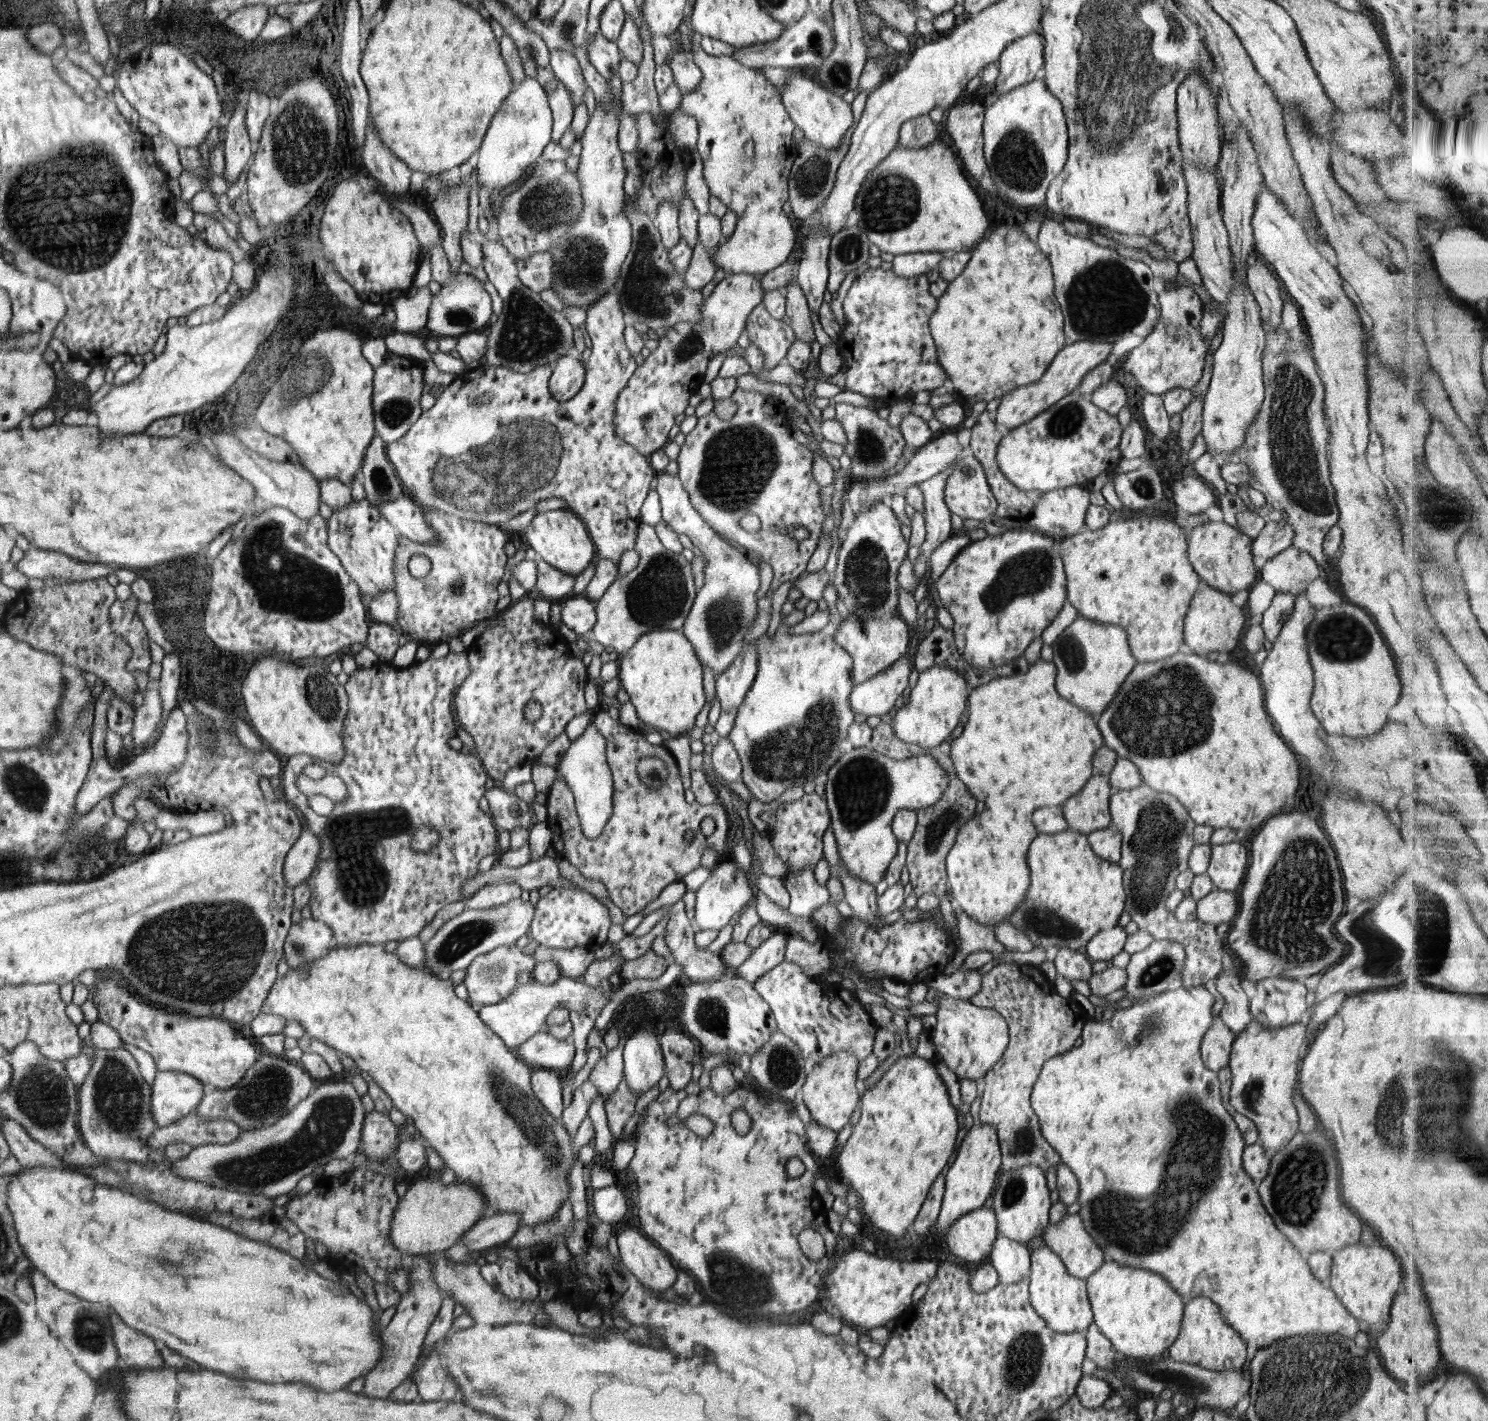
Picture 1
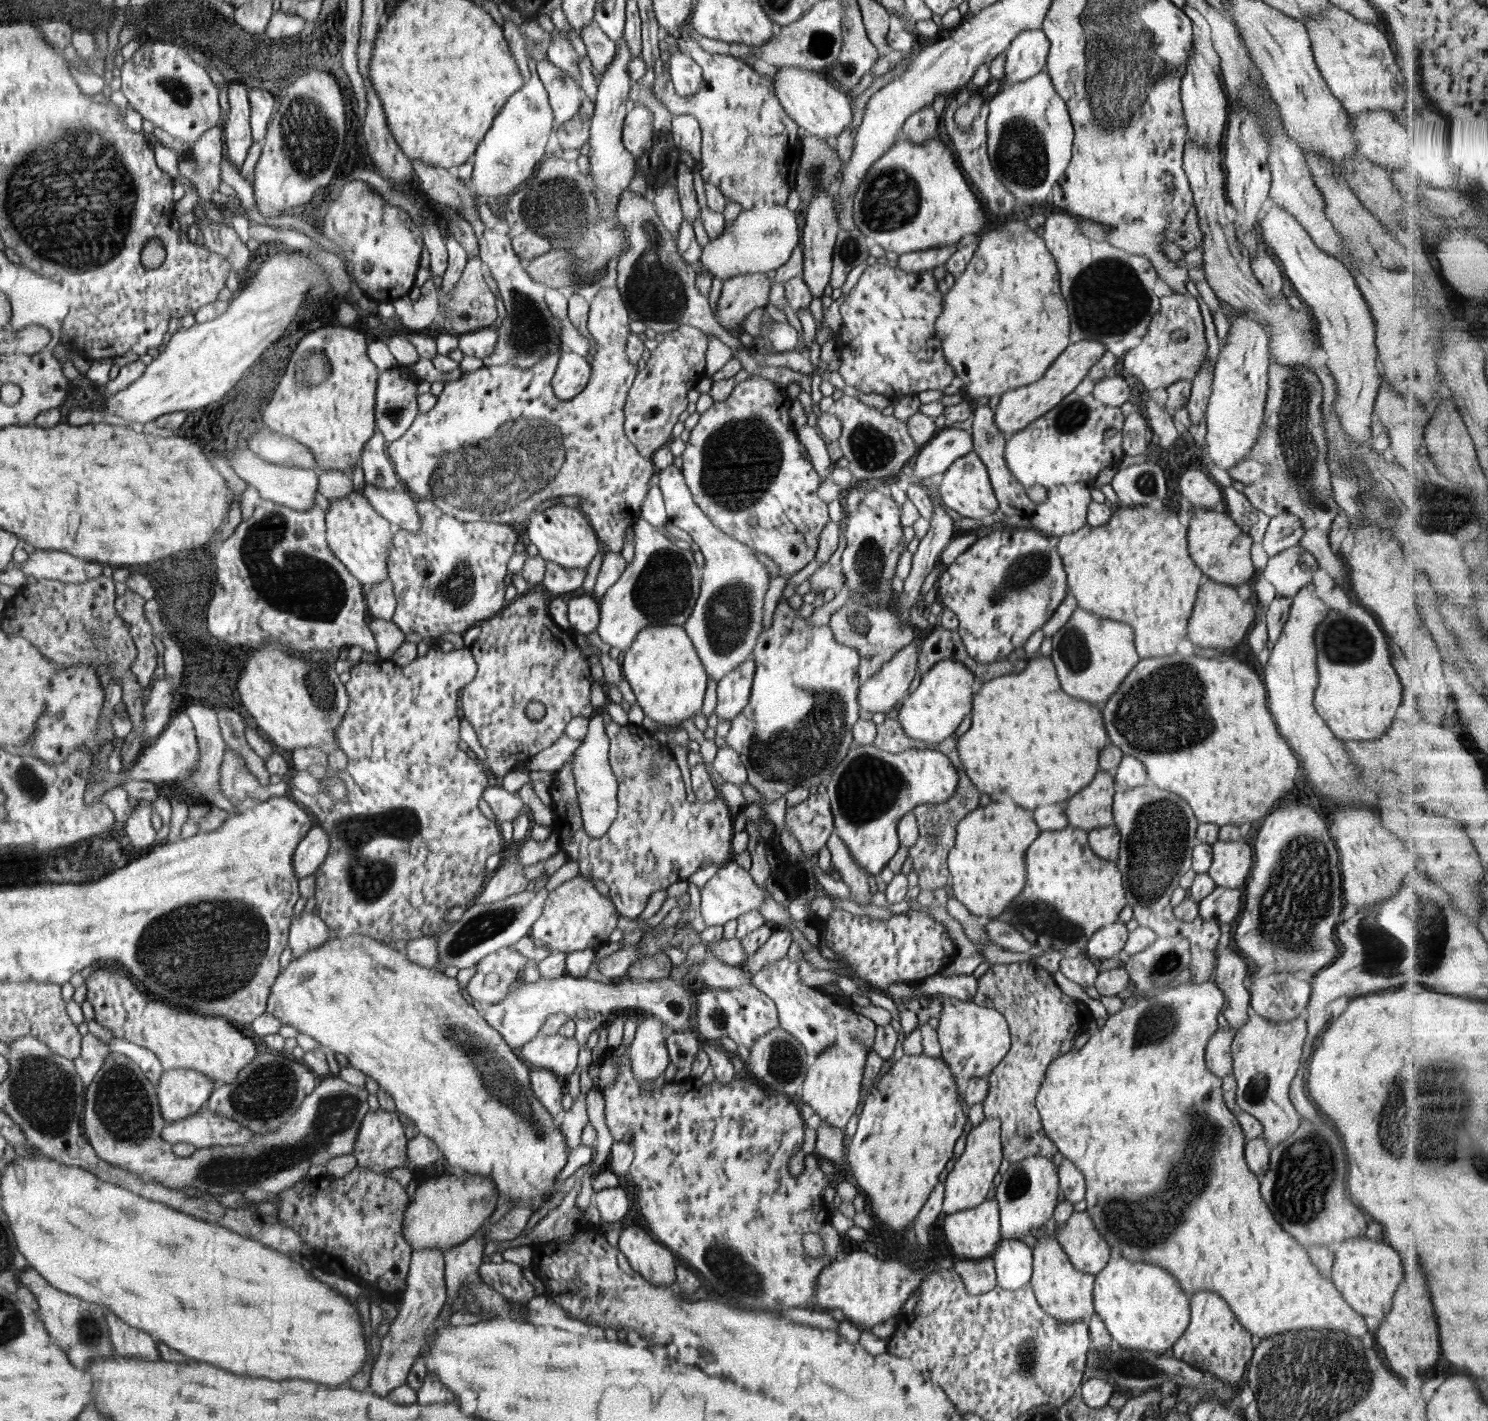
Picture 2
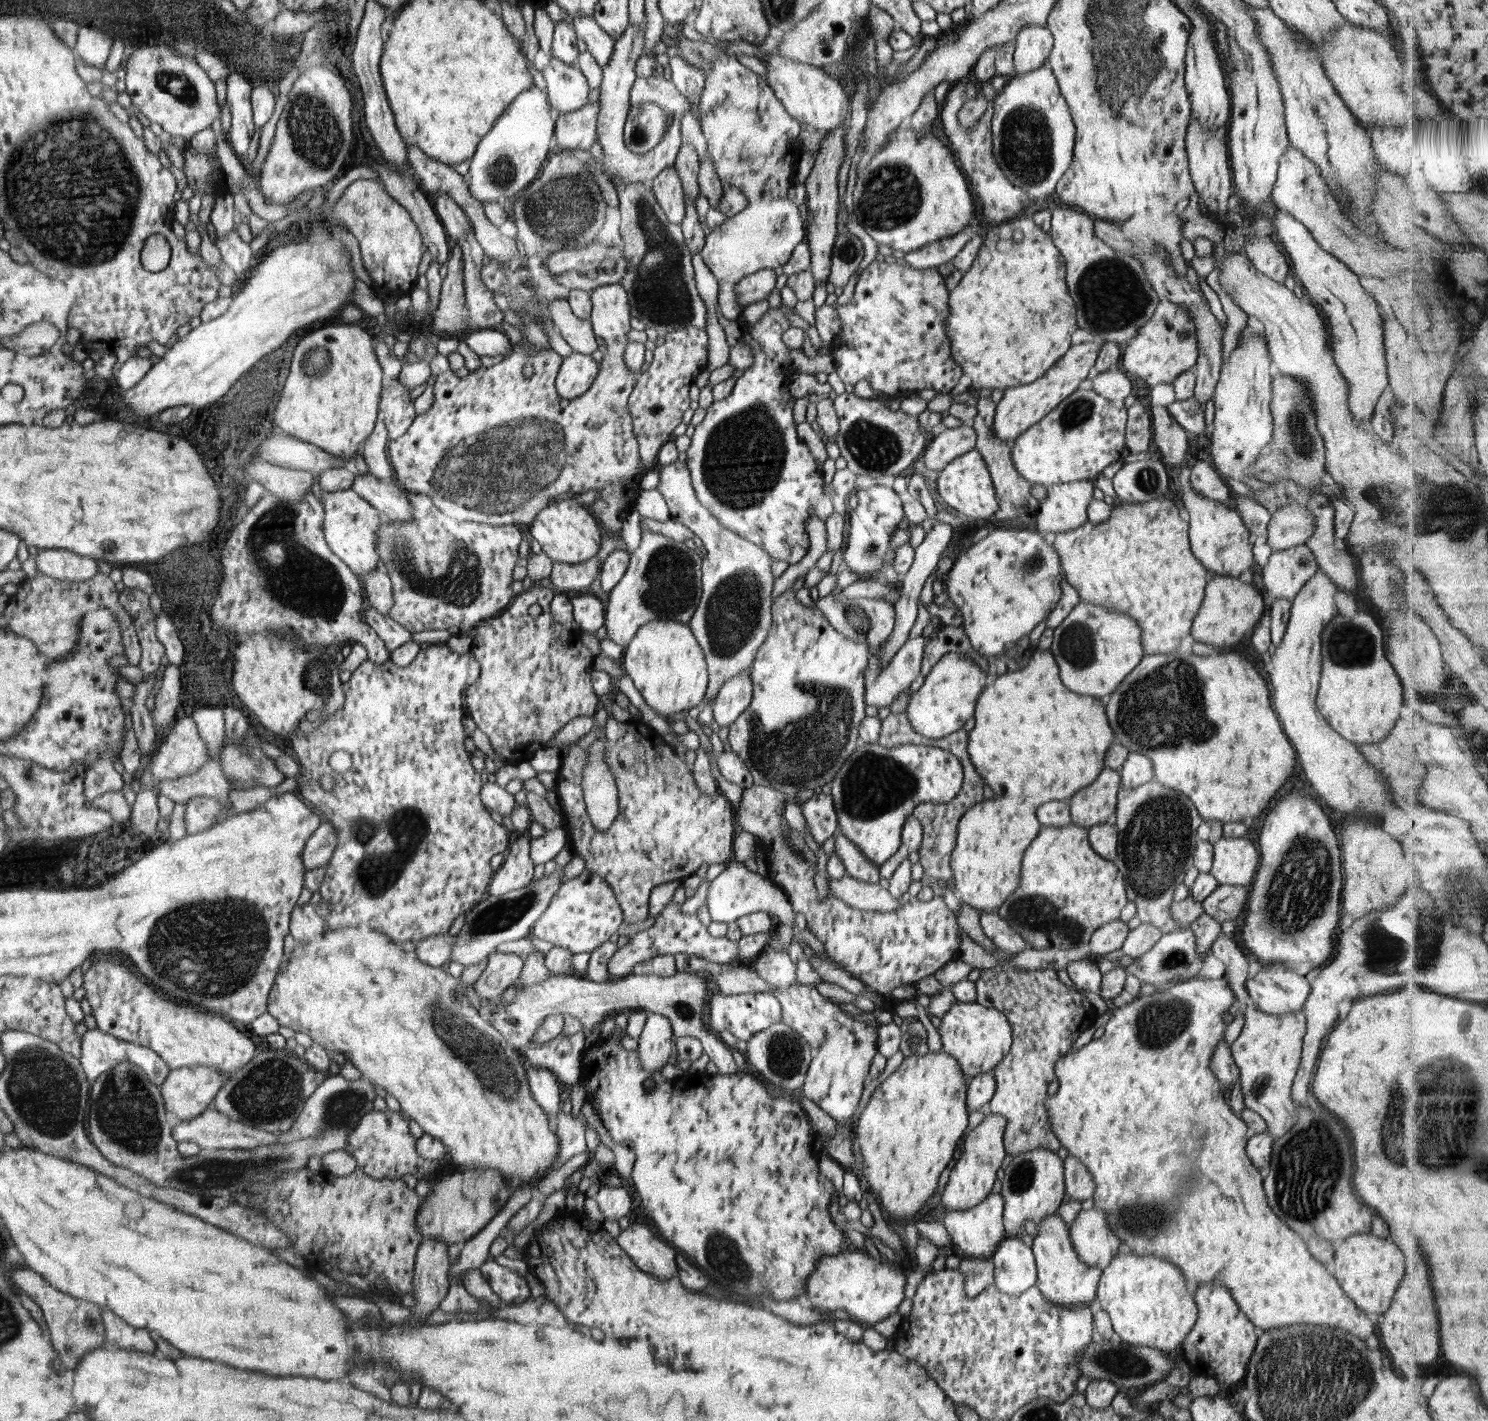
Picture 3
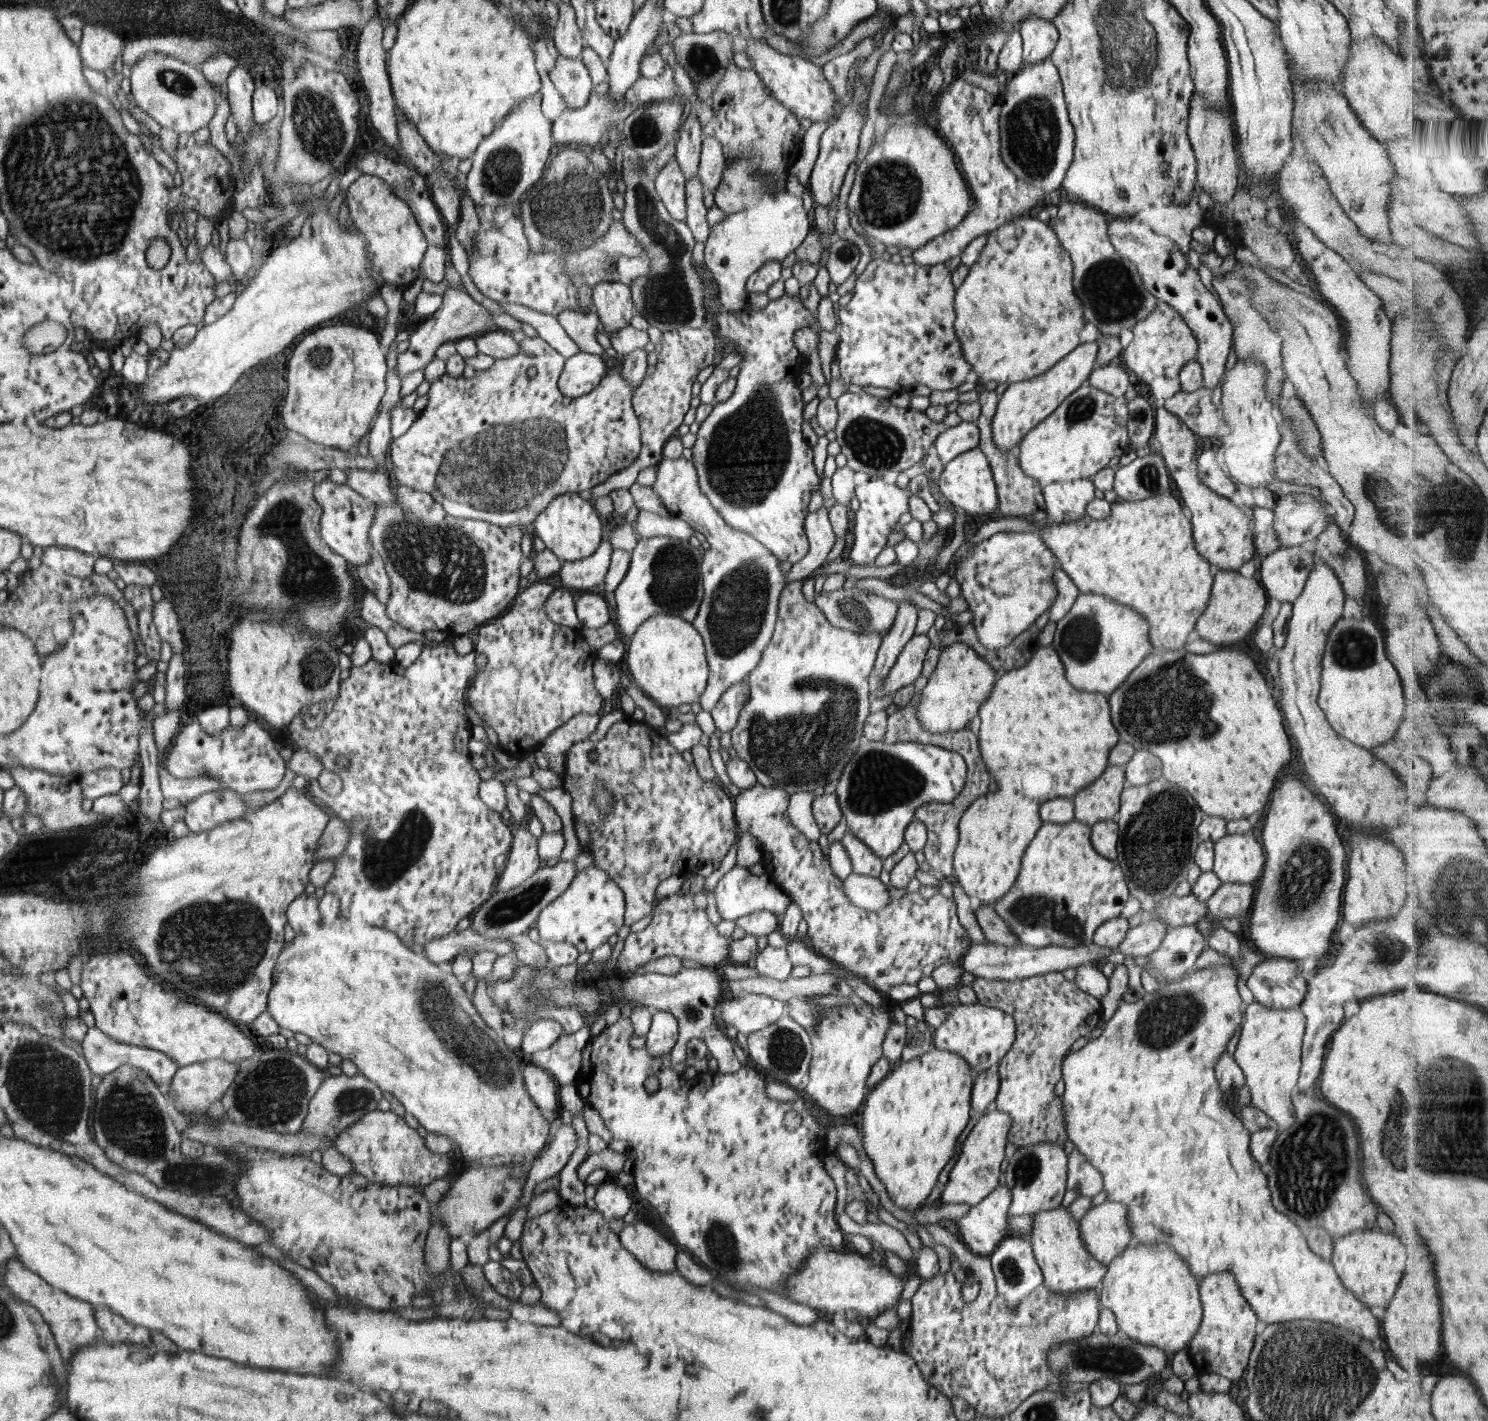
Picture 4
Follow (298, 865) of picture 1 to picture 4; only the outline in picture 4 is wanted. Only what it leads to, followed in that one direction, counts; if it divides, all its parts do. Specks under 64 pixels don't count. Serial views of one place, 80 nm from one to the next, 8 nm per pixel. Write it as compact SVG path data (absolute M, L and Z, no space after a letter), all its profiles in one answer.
M333 816L331 823L327 825L322 839L319 840L319 851L317 862L324 862L340 857L344 849L348 847L352 839L350 826L341 820L339 816Z

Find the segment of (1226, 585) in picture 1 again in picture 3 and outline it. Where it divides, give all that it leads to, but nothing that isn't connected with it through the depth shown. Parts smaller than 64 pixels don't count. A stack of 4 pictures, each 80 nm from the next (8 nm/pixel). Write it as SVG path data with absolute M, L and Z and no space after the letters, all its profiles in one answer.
M1186 472L1180 475L1182 482L1180 492L1182 492L1182 502L1190 515L1189 541L1193 555L1214 574L1239 578L1244 570L1254 564L1252 534L1236 510L1226 507L1220 501L1196 494L1186 477Z

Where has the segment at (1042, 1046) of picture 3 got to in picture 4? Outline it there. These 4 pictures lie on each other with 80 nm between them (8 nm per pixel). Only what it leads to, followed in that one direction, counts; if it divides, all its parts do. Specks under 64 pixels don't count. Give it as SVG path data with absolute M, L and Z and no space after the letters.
M1058 972L1039 974L1022 980L988 980L977 977L970 985L981 1005L999 1008L1012 1015L1015 1020L1014 1044L996 1067L1000 1077L1000 1088L992 1106L1012 1117L1013 1123L1007 1140L1015 1144L1016 1148L1039 1142L1064 1145L1069 1138L1065 1133L1063 1103L1060 1096L1054 1093L1054 1086L1063 1077L1062 1063L1066 1052L1070 1051L1070 1047L1078 1038L1088 1035L1101 1020L1101 1001L1078 989L1074 981L1066 980L1066 977Z

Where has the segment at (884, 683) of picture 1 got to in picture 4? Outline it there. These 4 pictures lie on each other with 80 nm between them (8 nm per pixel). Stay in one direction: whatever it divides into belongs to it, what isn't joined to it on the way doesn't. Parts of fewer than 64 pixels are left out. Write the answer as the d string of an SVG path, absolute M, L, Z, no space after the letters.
M915 635L898 655L896 664L890 669L883 686L870 688L870 700L895 693L899 688L914 683L921 675L926 653L931 646L926 635Z

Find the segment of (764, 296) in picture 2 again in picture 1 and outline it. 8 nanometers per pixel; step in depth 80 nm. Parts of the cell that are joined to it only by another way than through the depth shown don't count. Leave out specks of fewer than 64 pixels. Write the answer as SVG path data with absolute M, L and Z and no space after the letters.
M740 273L726 274L716 285L710 297L703 302L699 322L679 322L667 329L667 333L660 337L658 348L644 360L642 366L637 366L634 375L628 381L624 391L620 391L616 401L616 415L612 426L616 434L631 444L640 454L651 455L658 449L662 449L670 439L668 432L676 424L676 416L684 413L689 406L689 398L695 392L698 393L700 386L704 383L704 375L711 358L715 355L732 354L732 348L737 344L740 334L746 328L749 314L756 308L757 304L763 302L765 292L762 291L760 279L755 274Z

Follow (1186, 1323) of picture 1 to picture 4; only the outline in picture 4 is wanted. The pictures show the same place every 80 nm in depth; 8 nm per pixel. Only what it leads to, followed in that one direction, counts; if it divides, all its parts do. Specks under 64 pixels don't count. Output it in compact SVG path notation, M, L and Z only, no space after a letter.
M1230 1271L1215 1272L1199 1281L1202 1322L1188 1344L1196 1374L1219 1374L1234 1381L1248 1367L1249 1356L1261 1324L1256 1311L1244 1300L1240 1285Z

